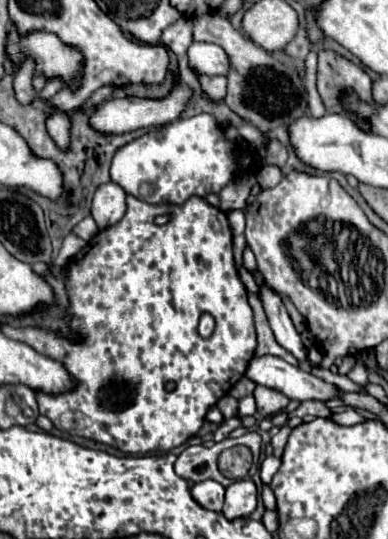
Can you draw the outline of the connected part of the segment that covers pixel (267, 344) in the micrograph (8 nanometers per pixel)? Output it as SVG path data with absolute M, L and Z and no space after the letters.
M249 293L249 303L253 307L253 313L255 313L255 327L257 327L257 351L255 355L257 357L265 357L265 355L275 355L275 357L281 357L285 359L287 363L291 365L299 365L297 359L285 351L273 337L273 331L269 329L269 323L267 323L267 317L265 317L265 311L263 311L263 305L261 305L261 299L253 293Z

